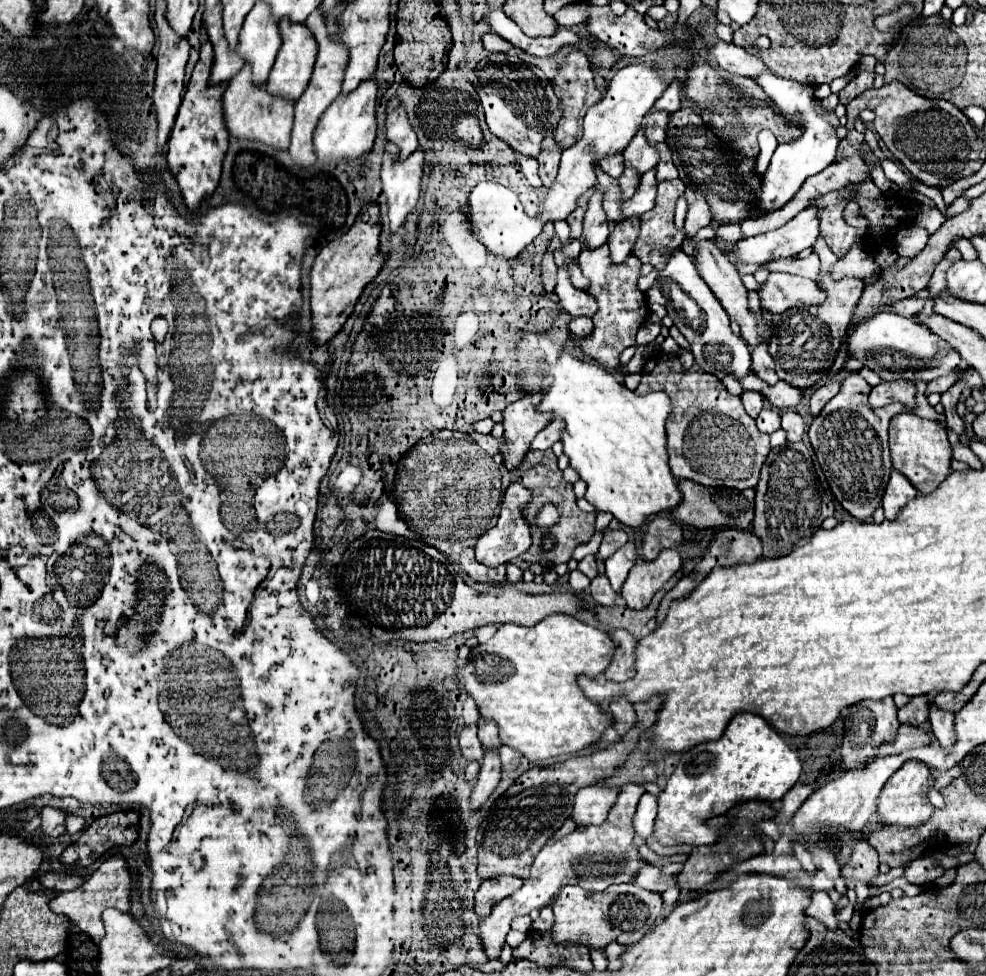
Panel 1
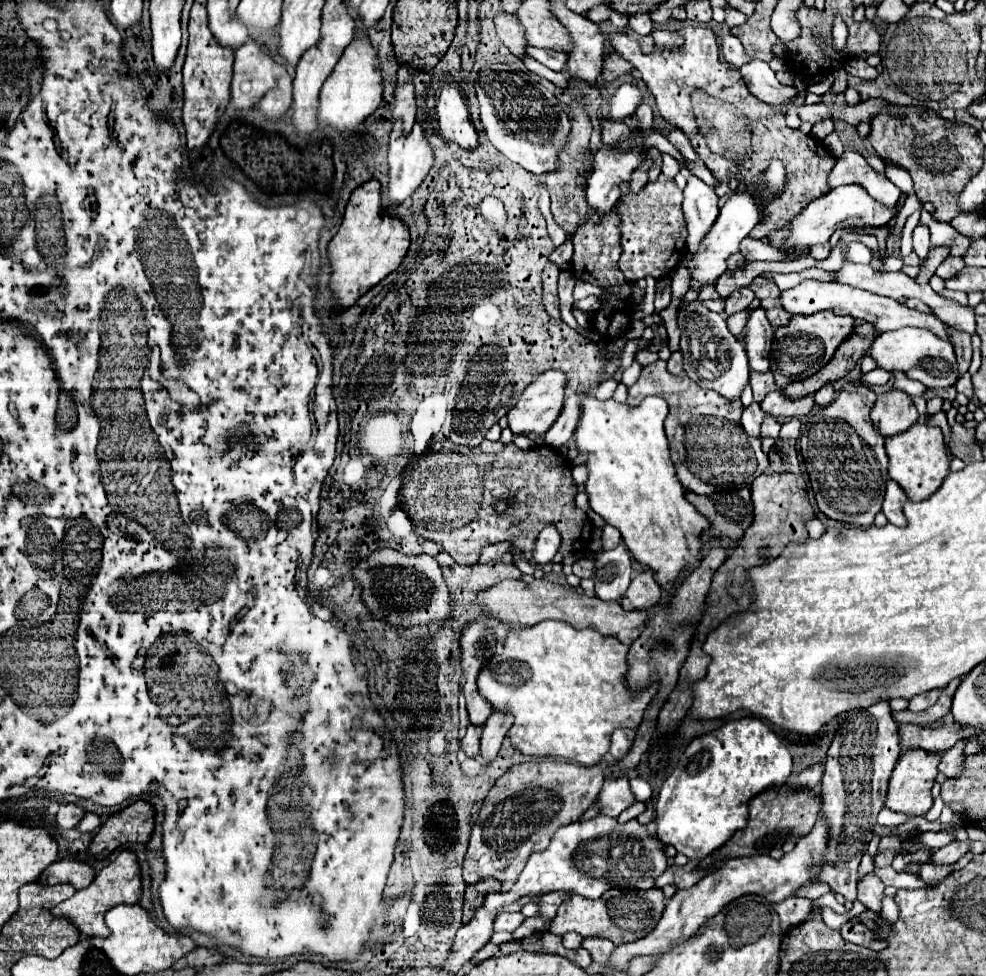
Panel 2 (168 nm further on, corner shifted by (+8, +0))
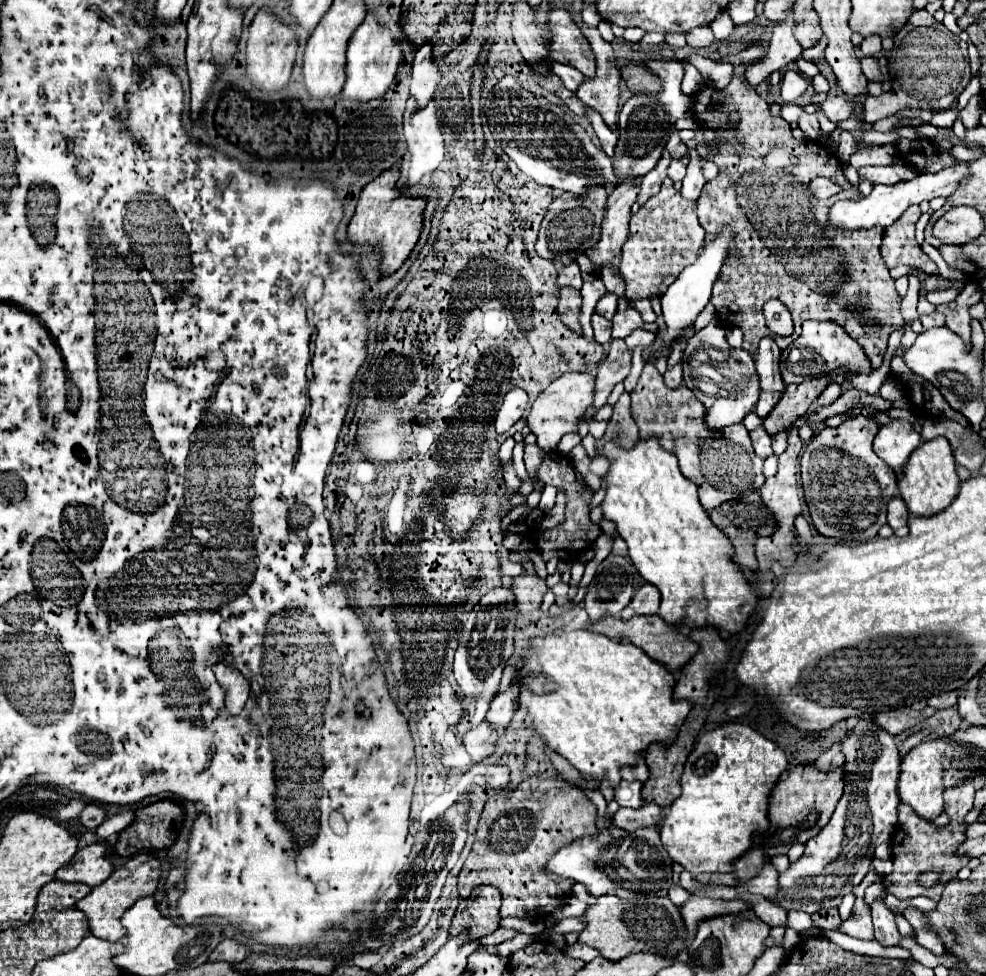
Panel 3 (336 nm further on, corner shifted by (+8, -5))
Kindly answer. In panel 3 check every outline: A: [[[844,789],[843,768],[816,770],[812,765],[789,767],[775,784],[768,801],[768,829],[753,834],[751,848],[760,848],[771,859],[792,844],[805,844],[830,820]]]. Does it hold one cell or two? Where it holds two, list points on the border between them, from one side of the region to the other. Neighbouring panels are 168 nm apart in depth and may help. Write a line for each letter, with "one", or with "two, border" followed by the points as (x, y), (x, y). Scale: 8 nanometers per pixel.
A: one

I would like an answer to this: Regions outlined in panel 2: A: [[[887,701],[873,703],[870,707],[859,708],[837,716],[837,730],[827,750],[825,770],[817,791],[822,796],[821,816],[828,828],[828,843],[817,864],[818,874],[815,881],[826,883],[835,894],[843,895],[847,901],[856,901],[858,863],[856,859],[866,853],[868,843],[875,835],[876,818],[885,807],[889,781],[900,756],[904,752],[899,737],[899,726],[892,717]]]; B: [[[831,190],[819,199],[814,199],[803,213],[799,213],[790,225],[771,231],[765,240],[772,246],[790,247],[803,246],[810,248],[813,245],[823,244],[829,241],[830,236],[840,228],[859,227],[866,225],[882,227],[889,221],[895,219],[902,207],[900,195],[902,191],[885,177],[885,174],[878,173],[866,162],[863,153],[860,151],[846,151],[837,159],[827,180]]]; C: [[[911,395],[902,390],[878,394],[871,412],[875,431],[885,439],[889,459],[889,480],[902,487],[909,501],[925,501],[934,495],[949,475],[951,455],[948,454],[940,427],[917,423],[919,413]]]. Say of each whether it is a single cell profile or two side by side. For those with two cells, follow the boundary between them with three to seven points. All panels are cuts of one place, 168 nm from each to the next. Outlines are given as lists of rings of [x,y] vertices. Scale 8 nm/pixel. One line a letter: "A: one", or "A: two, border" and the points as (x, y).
A: one
B: two, border (831, 188), (855, 183), (887, 206), (892, 206), (899, 200)
C: two, border (916, 422), (909, 428), (885, 440)

